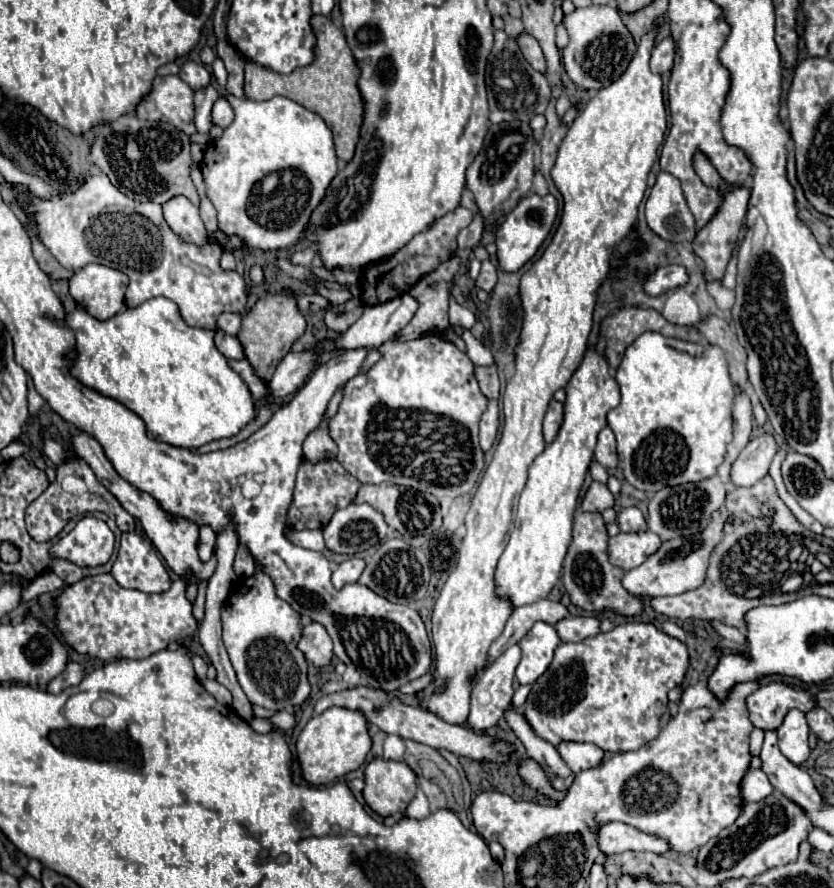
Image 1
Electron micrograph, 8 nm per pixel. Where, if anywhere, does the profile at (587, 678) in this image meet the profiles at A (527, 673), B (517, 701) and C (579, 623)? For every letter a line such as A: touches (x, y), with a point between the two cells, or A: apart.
A: touches (549, 665)
B: touches (527, 696)
C: touches (581, 640)

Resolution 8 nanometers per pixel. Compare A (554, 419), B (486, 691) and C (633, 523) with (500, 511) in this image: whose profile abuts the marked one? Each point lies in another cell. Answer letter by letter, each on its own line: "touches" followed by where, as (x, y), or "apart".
A: touches (542, 422)
B: touches (470, 694)
C: apart

